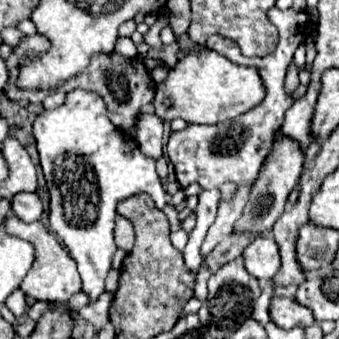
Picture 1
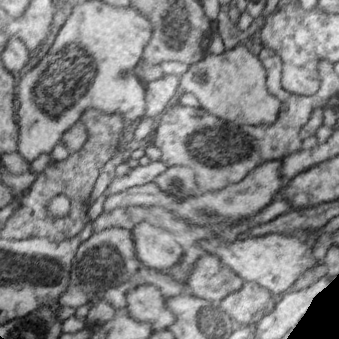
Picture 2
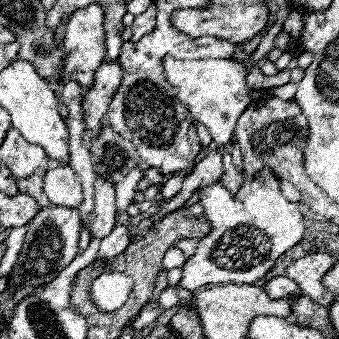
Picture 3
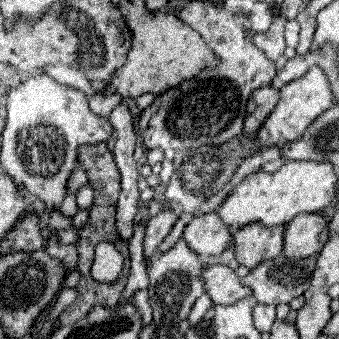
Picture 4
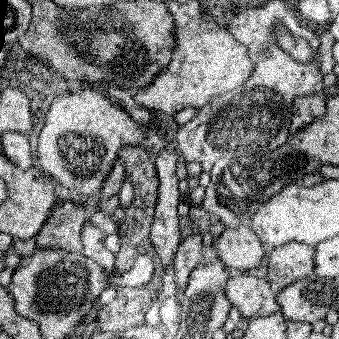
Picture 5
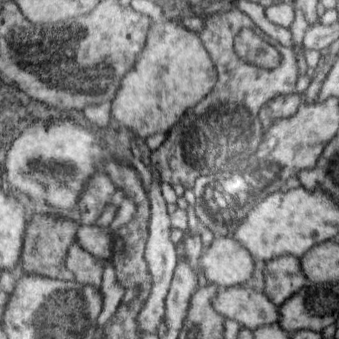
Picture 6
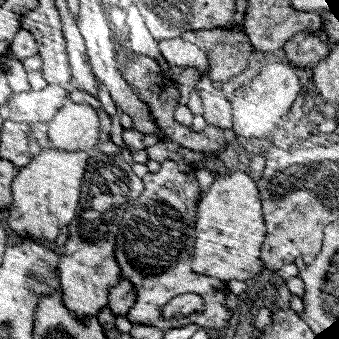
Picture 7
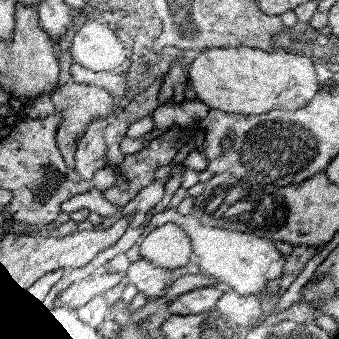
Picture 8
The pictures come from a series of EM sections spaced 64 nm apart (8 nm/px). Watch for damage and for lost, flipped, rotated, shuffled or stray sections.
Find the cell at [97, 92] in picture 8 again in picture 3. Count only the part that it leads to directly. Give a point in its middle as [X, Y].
[182, 321]

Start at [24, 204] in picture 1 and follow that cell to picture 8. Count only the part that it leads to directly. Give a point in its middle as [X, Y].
[53, 11]

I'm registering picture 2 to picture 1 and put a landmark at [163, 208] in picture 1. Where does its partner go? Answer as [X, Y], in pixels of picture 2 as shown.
[118, 146]

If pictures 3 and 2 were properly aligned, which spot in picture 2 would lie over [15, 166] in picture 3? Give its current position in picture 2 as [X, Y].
[196, 290]

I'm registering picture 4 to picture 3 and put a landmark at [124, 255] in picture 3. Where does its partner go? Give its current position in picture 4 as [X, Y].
[122, 230]

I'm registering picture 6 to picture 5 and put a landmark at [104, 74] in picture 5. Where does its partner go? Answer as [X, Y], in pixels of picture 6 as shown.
[77, 89]

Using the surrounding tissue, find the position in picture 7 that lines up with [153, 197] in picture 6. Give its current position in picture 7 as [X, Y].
[168, 139]

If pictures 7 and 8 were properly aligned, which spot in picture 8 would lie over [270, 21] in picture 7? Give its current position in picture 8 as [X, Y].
[35, 74]

